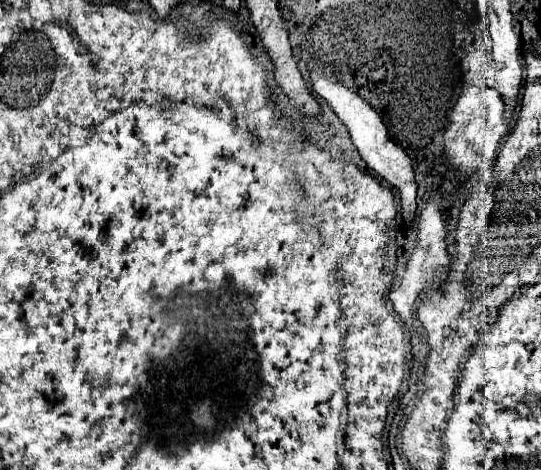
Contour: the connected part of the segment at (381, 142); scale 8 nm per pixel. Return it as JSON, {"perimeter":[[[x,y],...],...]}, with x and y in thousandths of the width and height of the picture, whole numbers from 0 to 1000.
{"perimeter":[[[577,149],[577,174],[580,174],[580,191],[614,226],[621,247],[647,277],[651,302],[662,315],[669,340],[680,349],[680,357],[691,362],[702,379],[710,379],[713,391],[721,391],[725,400],[736,404],[739,438],[743,438],[743,464],[747,464],[747,472],[758,477],[765,468],[765,460],[769,460],[769,404],[773,404],[773,391],[765,383],[765,357],[762,357],[758,332],[750,332],[743,311],[736,311],[736,306],[728,306],[721,298],[706,251],[662,200],[654,200],[651,191],[643,191],[640,183],[625,179],[625,174],[614,174],[614,170],[599,166],[588,149]]]}

